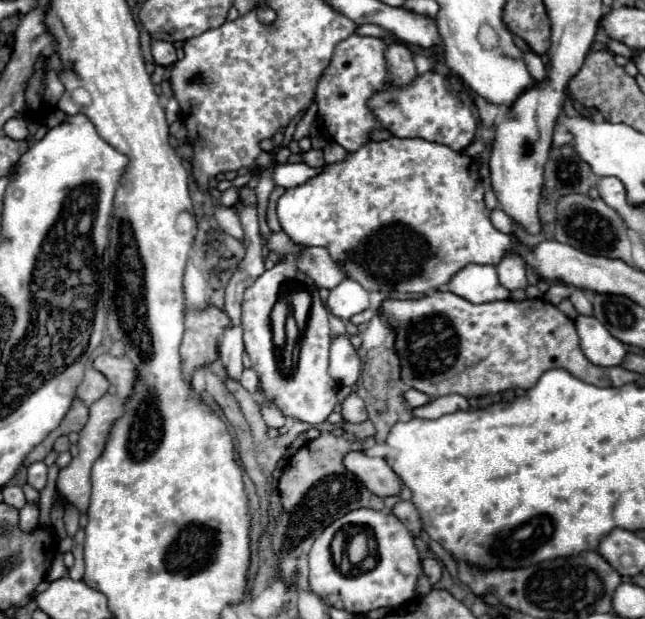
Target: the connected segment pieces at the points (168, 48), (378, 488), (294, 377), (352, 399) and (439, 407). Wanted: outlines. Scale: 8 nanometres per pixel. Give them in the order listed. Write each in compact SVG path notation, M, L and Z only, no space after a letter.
M153 41L151 51L157 65L173 65L177 61L177 51L169 41Z
M351 451L343 457L343 465L347 471L351 471L371 493L379 497L397 495L401 489L399 477L393 473L393 469L383 461L375 457L367 457L363 451Z
M287 257L285 261L277 263L271 271L265 271L243 295L243 315L241 315L241 327L243 327L243 341L245 341L245 351L251 357L253 371L259 377L261 383L261 395L267 403L273 403L283 417L303 421L307 425L319 425L327 421L327 417L333 413L333 407L337 405L337 391L339 385L331 379L329 375L329 323L327 323L327 309L323 307L321 301L311 303L307 327L303 333L301 341L301 351L299 359L295 365L281 363L281 355L277 355L277 347L273 345L271 339L271 321L269 315L273 311L273 305L277 303L279 291L283 283L287 281L301 281L309 283L309 279L297 271L293 257Z
M351 393L345 401L343 401L343 411L341 411L345 423L363 423L365 421L365 403L363 397L359 393Z
M445 395L439 399L431 399L429 405L421 407L421 409L413 409L413 413L417 417L425 417L425 419L439 419L443 415L451 415L457 411L469 409L469 401L463 395Z

